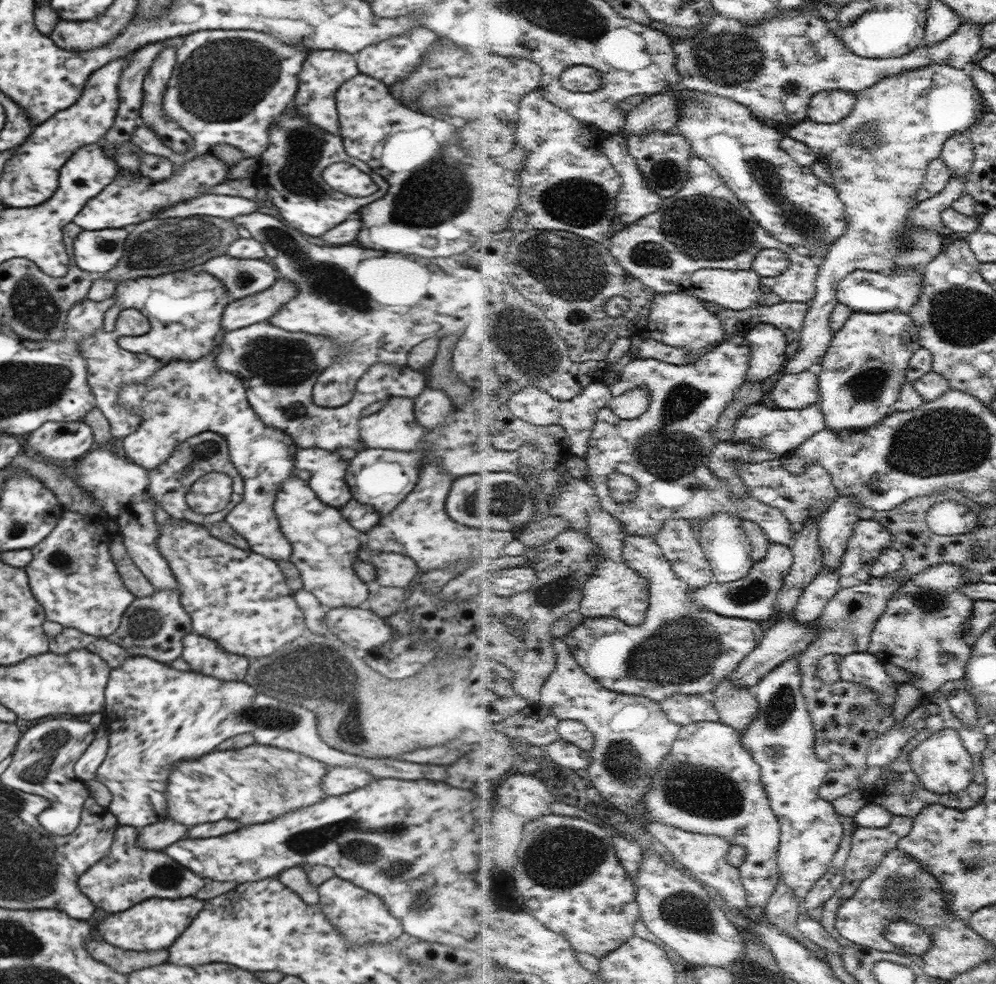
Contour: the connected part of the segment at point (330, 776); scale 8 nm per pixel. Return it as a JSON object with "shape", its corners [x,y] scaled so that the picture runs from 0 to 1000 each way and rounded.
{"shape":[[[337,778],[330,780],[322,795],[322,802],[328,809],[349,807],[373,795],[374,789],[358,778]]]}

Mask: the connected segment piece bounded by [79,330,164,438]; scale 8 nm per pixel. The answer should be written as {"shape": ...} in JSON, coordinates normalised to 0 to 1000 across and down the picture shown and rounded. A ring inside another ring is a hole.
{"shape":[[[96,336],[79,348],[79,358],[86,367],[88,393],[96,405],[96,414],[108,426],[112,445],[124,445],[140,434],[142,420],[141,417],[132,417],[119,409],[122,392],[153,390],[154,380],[163,374],[165,368],[148,360],[135,360],[130,356],[124,356],[117,349],[117,342],[110,336]]]}

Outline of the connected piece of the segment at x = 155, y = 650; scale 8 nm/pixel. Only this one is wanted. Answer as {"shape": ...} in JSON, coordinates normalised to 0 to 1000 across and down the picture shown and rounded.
{"shape":[[[180,598],[156,601],[149,607],[136,609],[127,619],[118,639],[107,649],[122,657],[122,660],[131,662],[133,666],[147,667],[157,673],[171,675],[176,670],[182,669],[184,648],[194,642],[191,626],[183,618],[183,615]]]}

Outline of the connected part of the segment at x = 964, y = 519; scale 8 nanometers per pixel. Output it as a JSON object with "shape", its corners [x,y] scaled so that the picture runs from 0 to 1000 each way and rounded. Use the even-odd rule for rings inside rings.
{"shape":[[[946,509],[934,516],[932,534],[943,544],[966,544],[980,538],[980,521],[960,509]]]}

